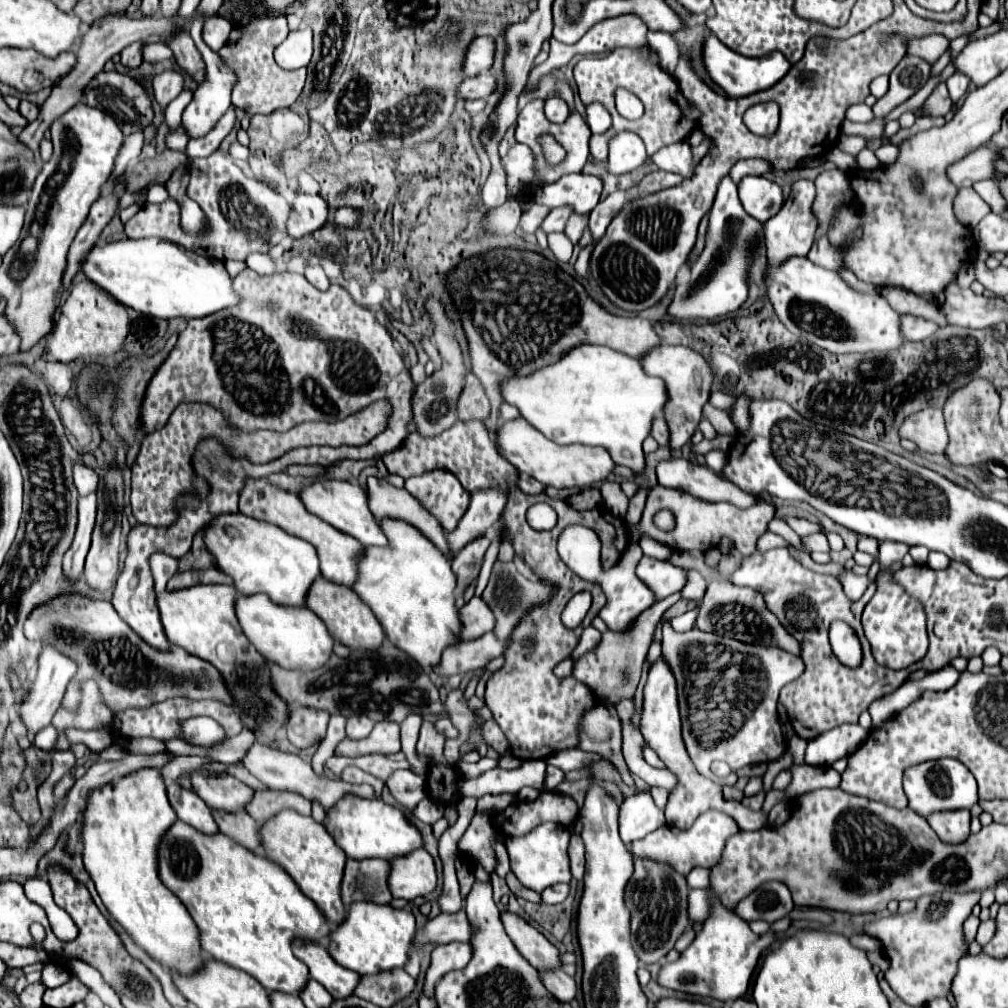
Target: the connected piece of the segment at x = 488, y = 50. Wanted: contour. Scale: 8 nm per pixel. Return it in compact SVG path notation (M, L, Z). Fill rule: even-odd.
M483 36L471 42L471 48L467 48L467 60L465 60L465 76L473 78L481 72L491 70L495 58L495 40L491 36Z

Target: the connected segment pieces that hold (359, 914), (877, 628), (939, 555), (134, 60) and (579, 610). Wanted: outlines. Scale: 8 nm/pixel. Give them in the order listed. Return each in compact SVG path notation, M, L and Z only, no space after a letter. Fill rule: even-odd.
M355 902L349 906L345 922L329 934L327 952L335 962L357 974L375 974L387 968L401 968L409 958L413 936L415 916L411 910L397 910L389 904Z
M883 574L877 580L877 594L865 606L863 612L865 638L871 644L873 658L893 670L907 668L919 662L927 652L927 630L925 630L925 612L917 600L911 600L899 584L893 582L891 574Z
M929 552L929 558L927 558L927 566L929 568L941 570L943 566L947 566L947 562L949 562L949 558L943 552Z
M131 44L121 52L121 64L127 68L141 66L141 48L143 44Z
M587 592L575 594L563 610L563 616L561 616L563 624L567 628L577 628L577 624L581 624L581 620L585 618L589 606L591 606L591 594L587 594Z

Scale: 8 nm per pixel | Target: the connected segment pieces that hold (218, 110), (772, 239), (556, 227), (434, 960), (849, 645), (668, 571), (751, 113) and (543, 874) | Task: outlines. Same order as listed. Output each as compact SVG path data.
M193 20L191 28L189 28L189 32L191 32L191 36L193 36L193 42L195 42L195 46L199 48L199 52L201 52L205 64L207 64L207 82L201 84L201 86L193 92L193 100L189 102L189 106L187 106L185 112L183 112L183 130L185 130L185 134L187 134L189 138L201 138L201 136L205 136L205 134L219 122L219 118L221 118L221 116L227 112L227 108L231 106L231 88L233 88L233 84L235 84L235 74L231 72L231 68L227 68L227 66L223 64L223 60L219 60L219 54L213 52L213 50L203 42L203 38L201 38L201 24L203 24L203 22L205 22L205 20Z
M797 180L791 186L791 196L785 200L783 208L763 224L765 232L765 246L767 246L767 260L771 266L787 260L789 256L807 256L811 248L811 240L815 236L817 220L811 212L811 204L815 200L815 186L811 180Z
M569 206L553 208L549 212L549 216L543 220L543 230L547 234L551 234L551 232L563 232L565 230L565 224L567 224L567 220L569 220L571 214L573 214L573 210Z
M451 942L451 944L437 946L431 952L431 966L427 968L427 974L425 974L423 994L428 997L434 996L435 984L447 972L465 968L467 962L471 960L471 956L473 956L473 950L471 950L471 944L467 944L467 942Z
M835 622L829 634L831 634L831 648L839 656L839 660L843 660L843 664L847 666L855 666L861 660L861 644L855 632L851 632L847 624Z
M643 556L641 562L637 564L637 576L651 588L657 600L681 592L685 586L685 570L679 566L673 566L669 562L661 562L649 556Z
M763 102L757 106L751 106L743 116L745 126L759 136L773 134L779 126L779 104L777 102Z
M541 824L535 828L535 832L529 832L527 836L521 838L509 838L507 842L507 852L511 858L511 872L517 876L517 880L535 890L541 892L547 886L553 886L557 882L569 882L571 872L569 872L569 830L557 824Z

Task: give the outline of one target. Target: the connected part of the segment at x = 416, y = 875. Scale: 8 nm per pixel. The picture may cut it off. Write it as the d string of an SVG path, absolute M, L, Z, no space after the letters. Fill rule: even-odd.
M425 848L413 850L405 856L395 856L389 860L389 888L393 898L415 900L417 896L427 896L437 886L437 872L431 854Z

